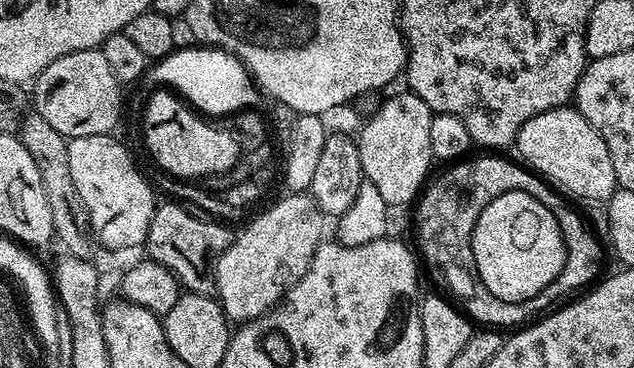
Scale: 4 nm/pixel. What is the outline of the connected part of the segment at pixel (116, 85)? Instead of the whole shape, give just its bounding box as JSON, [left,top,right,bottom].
[31,48,122,140]

